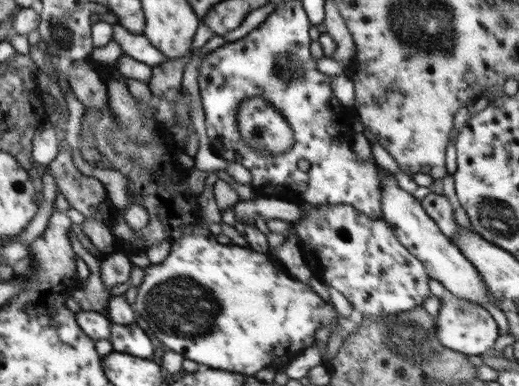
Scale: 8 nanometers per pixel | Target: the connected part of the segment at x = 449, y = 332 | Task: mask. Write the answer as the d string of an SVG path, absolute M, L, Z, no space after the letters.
M453 294L447 295L442 300L442 307L435 317L437 324L437 339L448 349L463 353L464 355L481 355L490 352L494 342L502 332L492 315L480 305L470 303L466 299L460 299Z

